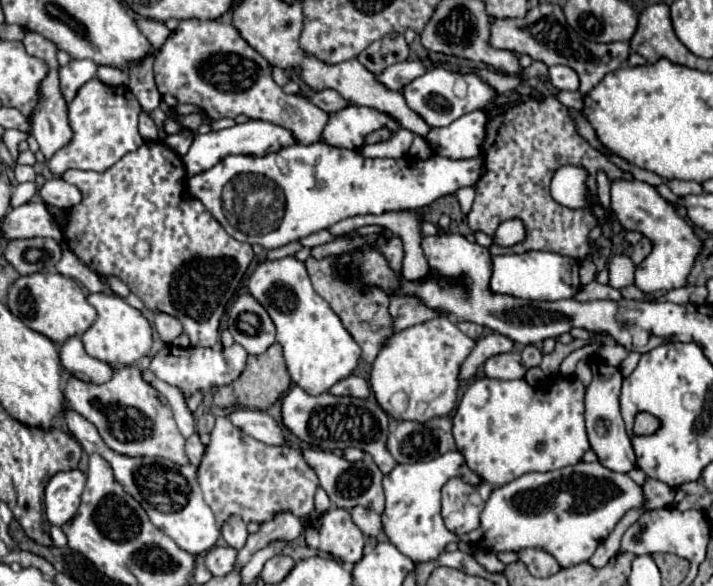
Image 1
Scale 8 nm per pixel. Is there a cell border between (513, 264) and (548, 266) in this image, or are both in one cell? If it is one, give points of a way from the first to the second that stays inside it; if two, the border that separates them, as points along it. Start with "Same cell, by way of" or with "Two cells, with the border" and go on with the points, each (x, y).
Same cell, by way of (529, 270)

